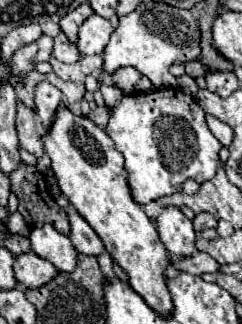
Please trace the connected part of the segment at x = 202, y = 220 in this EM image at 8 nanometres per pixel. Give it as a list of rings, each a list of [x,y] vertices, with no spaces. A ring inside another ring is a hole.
[[[198,213],[196,219],[194,219],[194,231],[200,235],[204,229],[208,227],[216,227],[216,219],[210,215],[210,213]]]

